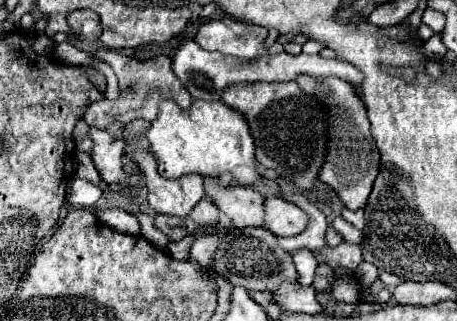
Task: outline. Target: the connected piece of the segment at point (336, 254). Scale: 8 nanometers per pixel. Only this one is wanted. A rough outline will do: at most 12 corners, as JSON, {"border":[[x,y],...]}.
{"border":[[342,242],[316,254],[332,268],[356,270],[362,262],[360,244]]}

